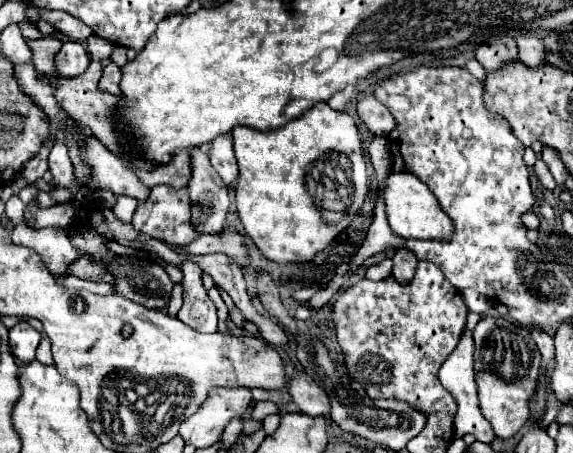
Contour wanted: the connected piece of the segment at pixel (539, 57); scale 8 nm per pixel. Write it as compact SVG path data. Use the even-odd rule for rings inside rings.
M519 34L515 36L515 44L519 50L519 60L523 60L527 66L545 64L545 50L541 38L533 34Z

